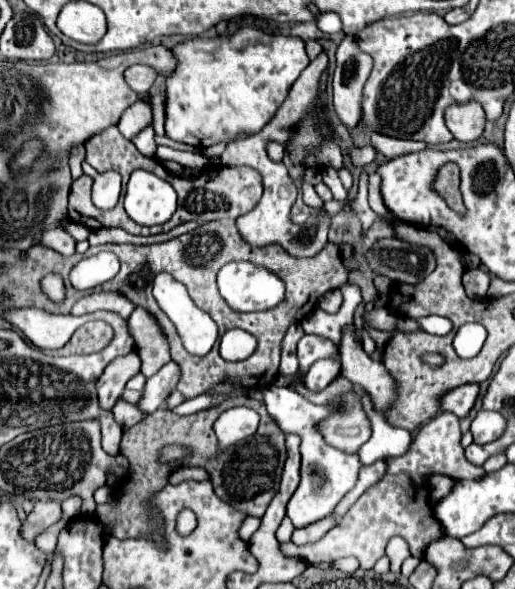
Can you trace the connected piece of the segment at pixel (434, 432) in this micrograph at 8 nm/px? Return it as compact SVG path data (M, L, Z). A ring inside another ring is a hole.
M440 412L430 422L426 422L412 438L410 450L404 456L388 458L384 476L364 494L364 498L360 498L346 512L346 516L322 540L306 546L294 546L292 542L286 542L280 544L280 552L284 552L284 556L300 558L310 564L332 562L338 558L354 556L360 560L362 568L372 568L374 562L384 556L388 540L392 536L402 534L402 538L410 546L412 556L422 558L430 540L444 538L444 530L436 520L434 510L428 502L426 476L432 474L450 474L450 478L466 478L466 480L478 480L486 474L482 466L474 466L468 460L464 460L464 450L460 446L458 416L450 412ZM414 480L418 480L418 492Z

